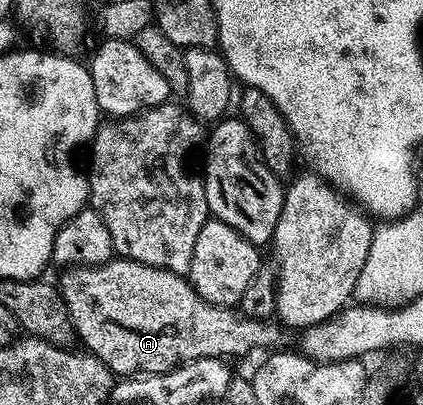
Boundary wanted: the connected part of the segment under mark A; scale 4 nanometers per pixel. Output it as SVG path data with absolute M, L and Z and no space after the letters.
M114 258L106 264L69 266L59 279L61 300L73 323L76 339L98 356L110 372L121 378L133 378L138 374L160 374L180 368L182 364L199 358L230 358L245 356L256 348L281 350L286 347L280 323L273 320L257 320L229 306L207 302L185 276L177 276L162 268L152 268L134 260Z

